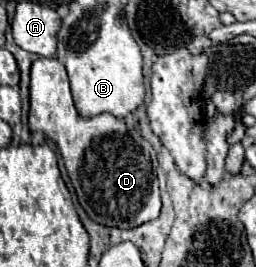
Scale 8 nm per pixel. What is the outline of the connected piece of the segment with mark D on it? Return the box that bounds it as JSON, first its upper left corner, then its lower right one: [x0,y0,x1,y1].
[29,58,161,228]

